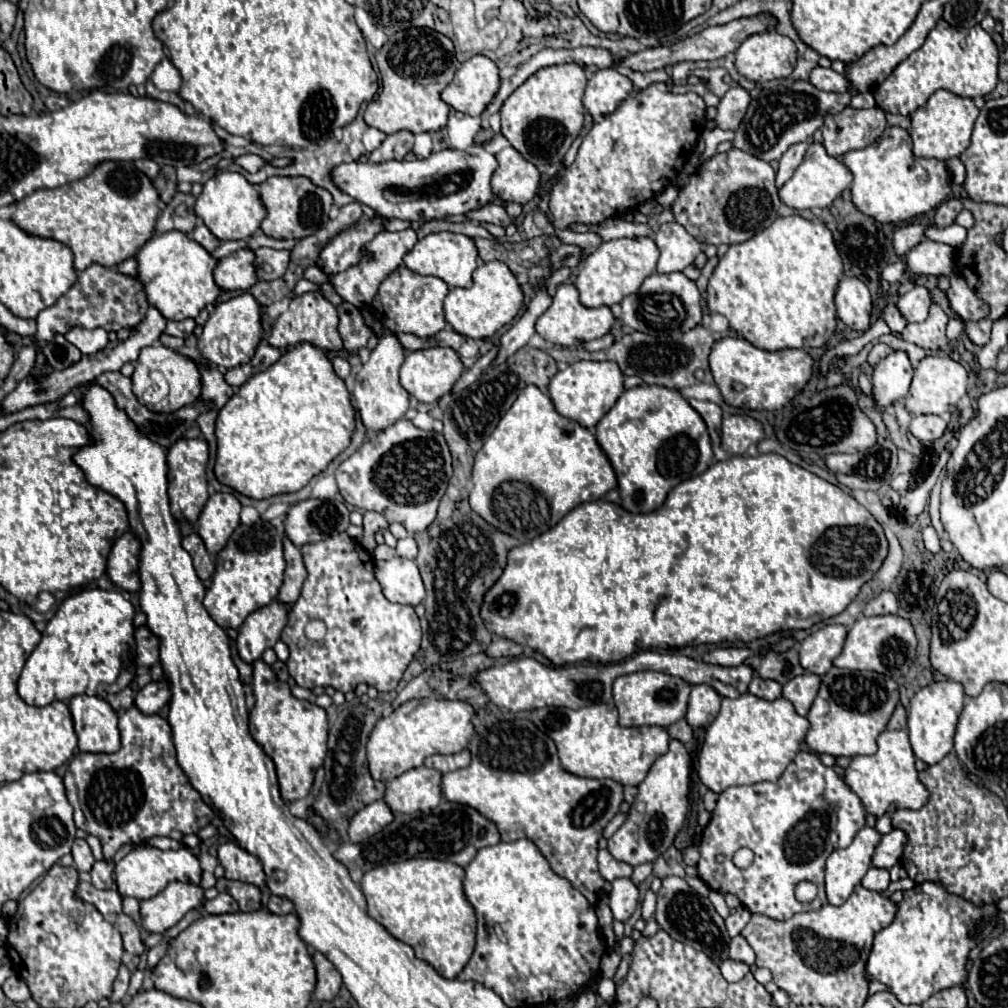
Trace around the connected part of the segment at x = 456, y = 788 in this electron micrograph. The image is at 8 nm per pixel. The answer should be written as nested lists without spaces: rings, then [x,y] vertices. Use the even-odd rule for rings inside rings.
[[[530,719],[502,721],[484,733],[476,733],[470,739],[468,749],[472,753],[472,763],[466,769],[458,769],[442,777],[442,795],[454,803],[466,803],[492,819],[500,829],[502,841],[518,841],[522,837],[530,839],[548,859],[554,873],[566,877],[590,903],[596,903],[604,887],[604,879],[598,873],[596,863],[596,845],[606,827],[606,819],[610,821],[620,811],[620,805],[624,801],[622,783],[602,779],[600,787],[598,779],[586,779],[564,771],[554,741],[546,733],[542,733]]]

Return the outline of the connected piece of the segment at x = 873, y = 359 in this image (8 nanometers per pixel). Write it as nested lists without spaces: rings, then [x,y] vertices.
[[[876,343],[876,345],[872,347],[872,351],[868,353],[868,363],[870,363],[872,367],[876,367],[878,361],[880,361],[882,357],[886,357],[890,351],[892,351],[892,349],[890,349],[888,345],[884,345],[884,343]]]

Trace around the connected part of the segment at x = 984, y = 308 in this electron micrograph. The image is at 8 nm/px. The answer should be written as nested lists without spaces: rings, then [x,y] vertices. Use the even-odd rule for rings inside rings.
[[[954,269],[950,273],[950,287],[946,291],[946,299],[950,303],[950,309],[966,321],[980,321],[988,317],[988,305],[982,301],[962,279],[960,271]]]

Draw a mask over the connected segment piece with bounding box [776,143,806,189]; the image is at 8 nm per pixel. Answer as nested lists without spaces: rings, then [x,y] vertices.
[[[798,143],[794,147],[790,147],[782,159],[780,159],[780,167],[778,167],[778,173],[776,173],[776,187],[780,189],[788,179],[790,175],[796,171],[798,163],[802,163],[802,155],[806,153],[806,143]]]

